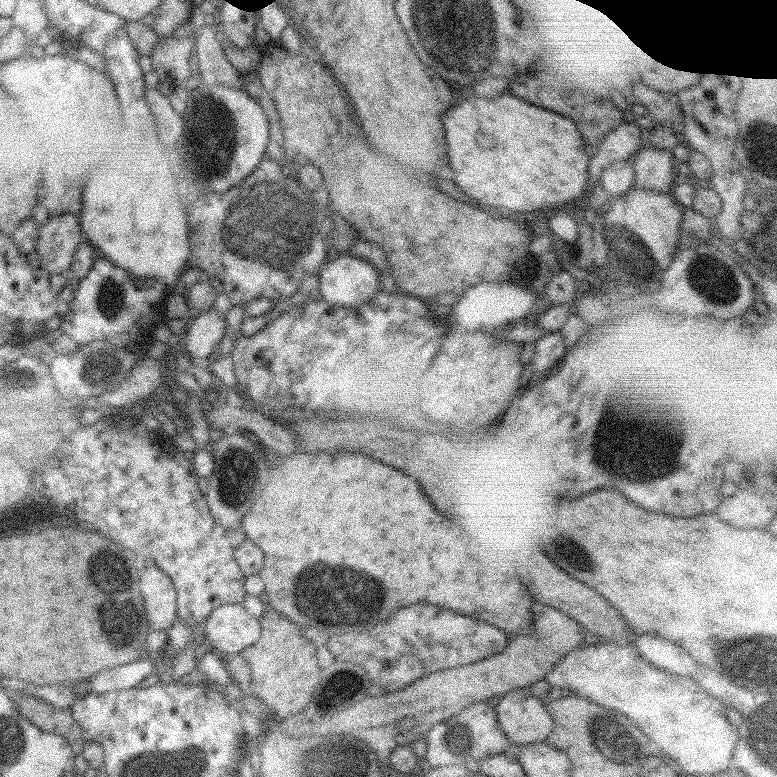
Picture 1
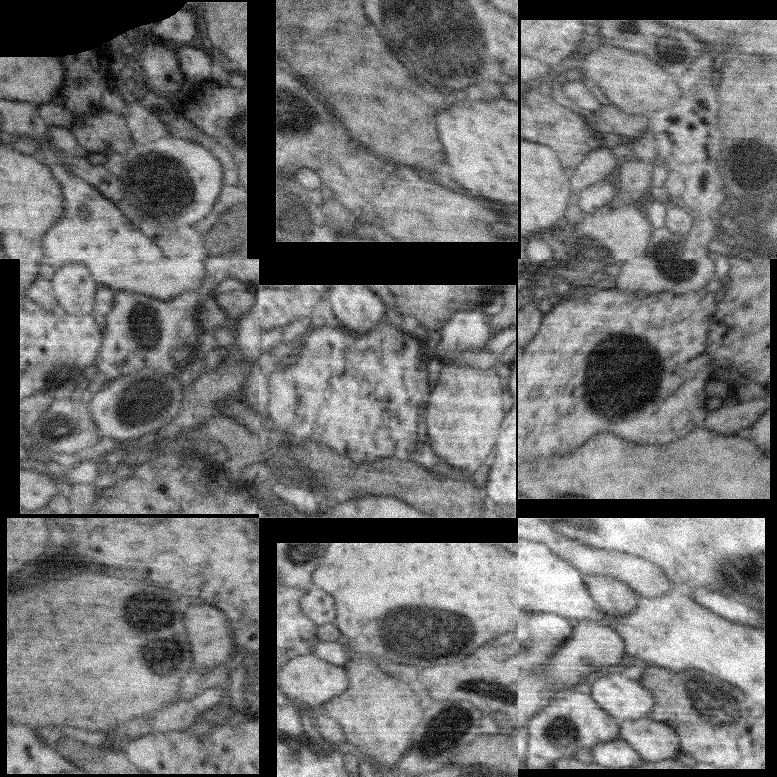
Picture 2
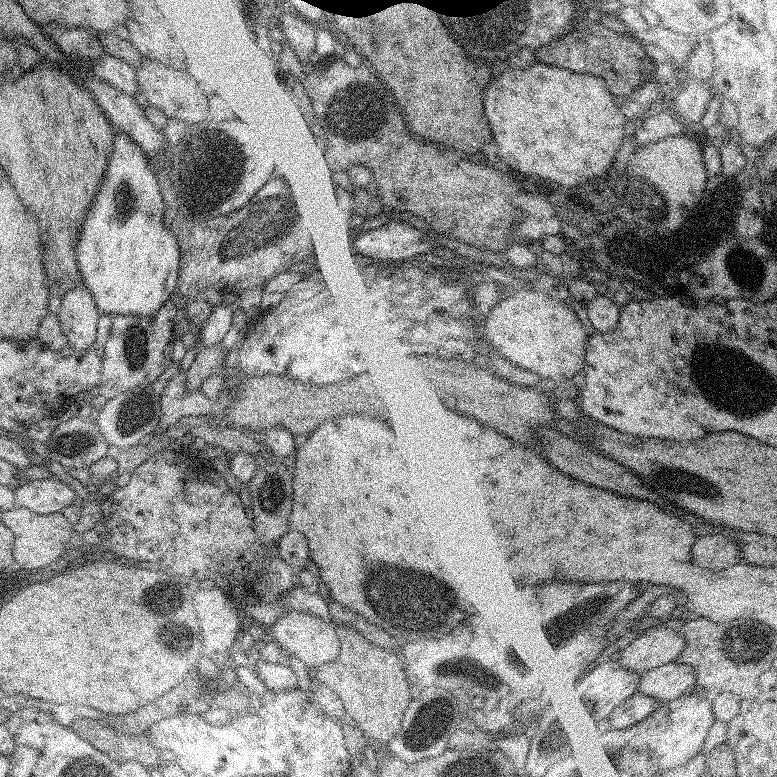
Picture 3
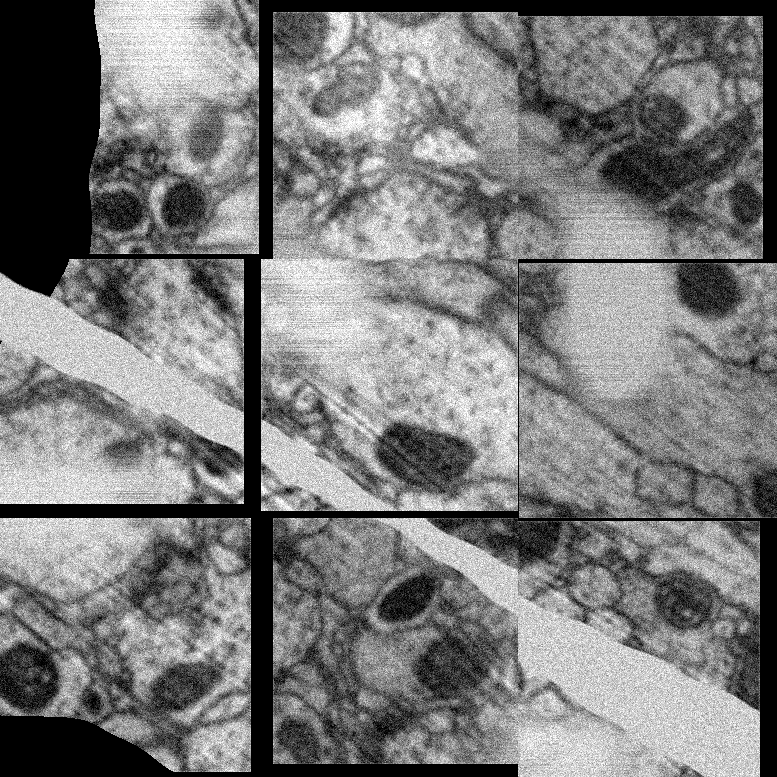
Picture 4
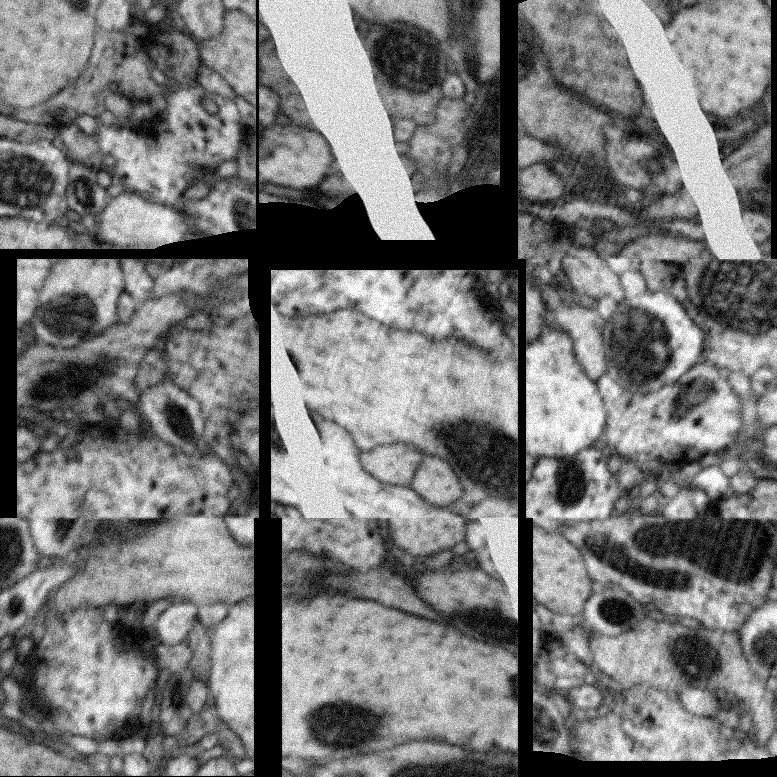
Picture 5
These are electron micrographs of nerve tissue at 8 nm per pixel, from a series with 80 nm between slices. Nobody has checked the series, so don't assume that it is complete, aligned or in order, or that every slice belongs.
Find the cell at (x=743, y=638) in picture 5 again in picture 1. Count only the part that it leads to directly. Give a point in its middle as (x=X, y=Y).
(x=472, y=734)

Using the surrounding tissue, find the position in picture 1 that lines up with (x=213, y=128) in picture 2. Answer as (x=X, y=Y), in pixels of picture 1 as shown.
(x=271, y=86)

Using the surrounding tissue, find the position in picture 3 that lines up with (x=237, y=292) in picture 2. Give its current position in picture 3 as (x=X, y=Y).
(x=205, y=301)

